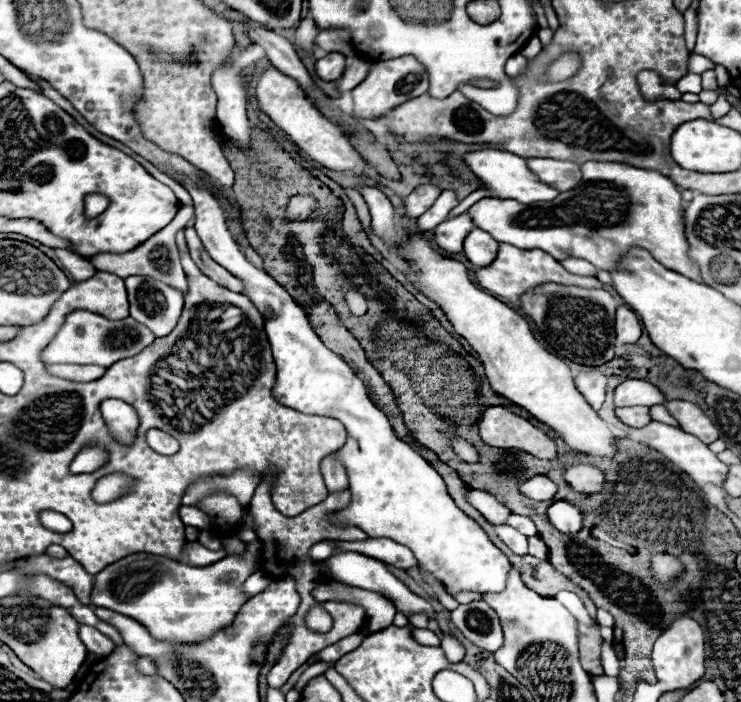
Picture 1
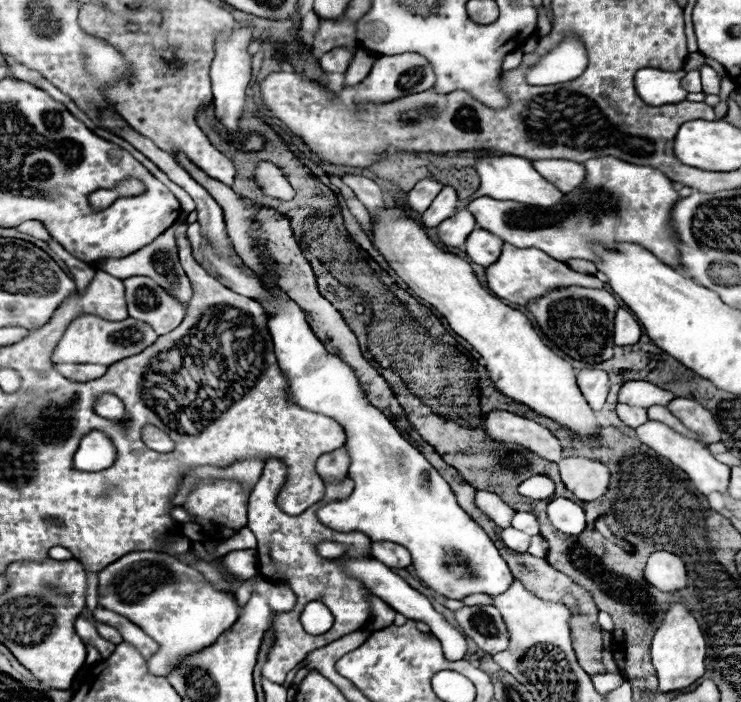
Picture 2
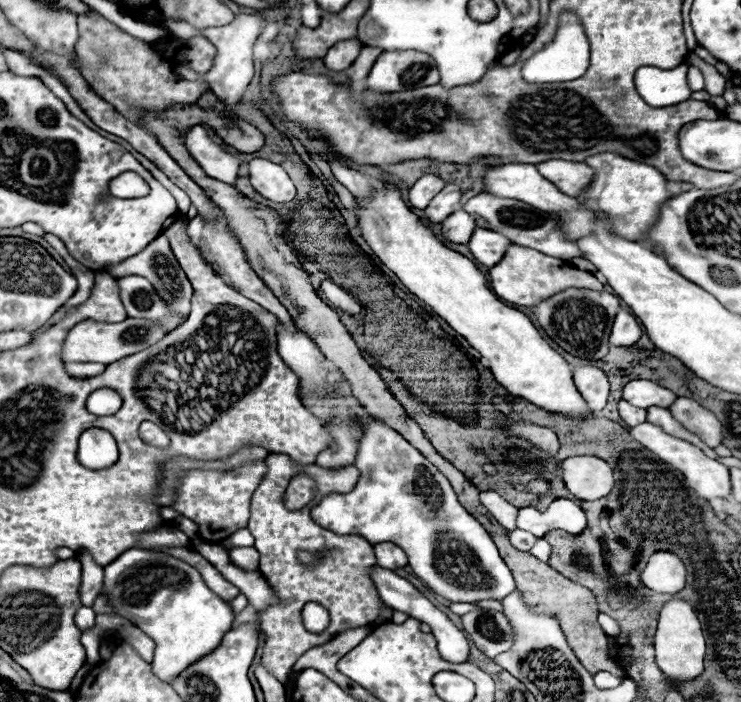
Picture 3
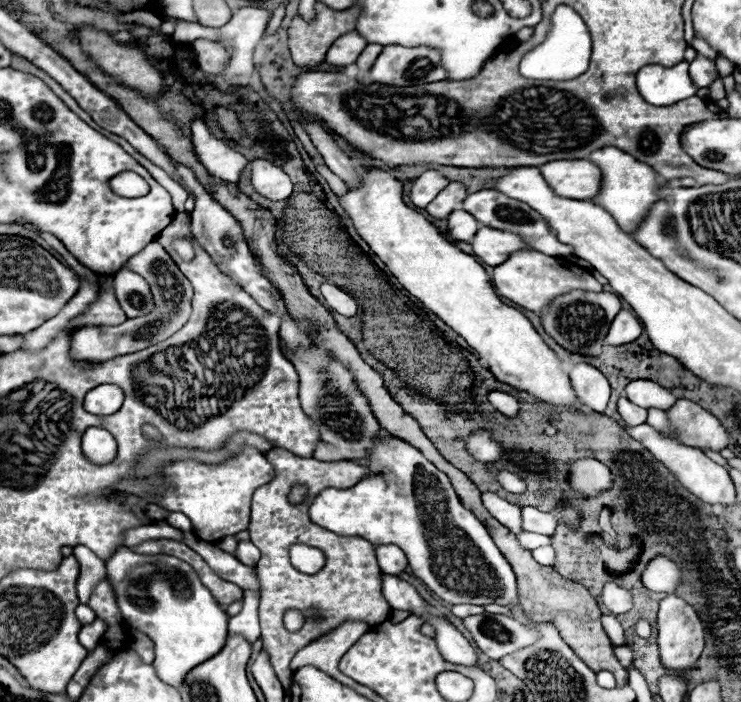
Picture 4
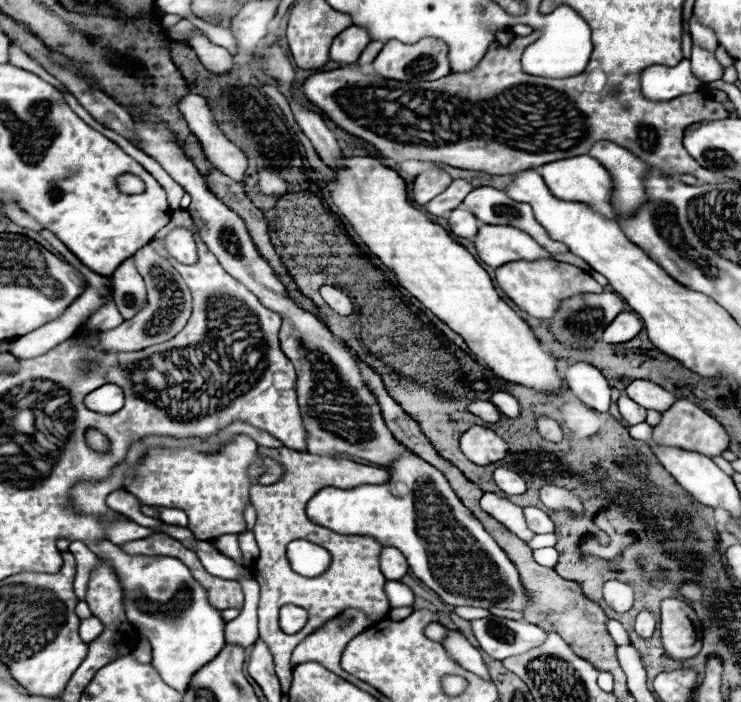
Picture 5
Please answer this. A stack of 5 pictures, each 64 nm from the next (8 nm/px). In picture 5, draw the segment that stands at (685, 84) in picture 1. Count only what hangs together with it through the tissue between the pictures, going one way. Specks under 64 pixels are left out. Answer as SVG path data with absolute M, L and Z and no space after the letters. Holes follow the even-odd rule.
M692 44L692 72L706 84L706 82L714 82L722 78L722 64L716 60L714 52L700 48L698 44Z

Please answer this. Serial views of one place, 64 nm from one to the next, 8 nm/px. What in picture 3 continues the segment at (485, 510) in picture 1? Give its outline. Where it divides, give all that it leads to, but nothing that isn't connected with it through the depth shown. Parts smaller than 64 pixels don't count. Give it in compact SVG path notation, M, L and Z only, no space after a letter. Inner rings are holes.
M495 491L480 492L479 498L481 504L506 530L514 530L516 528L516 516L518 516L518 508L516 506L510 506Z

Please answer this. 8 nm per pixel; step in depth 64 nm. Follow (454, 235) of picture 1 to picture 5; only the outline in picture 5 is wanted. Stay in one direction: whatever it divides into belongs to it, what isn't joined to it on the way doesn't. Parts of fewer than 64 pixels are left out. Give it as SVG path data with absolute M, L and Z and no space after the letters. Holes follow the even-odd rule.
M456 208L450 214L450 228L460 238L474 238L478 228L480 228L480 222L478 222L478 218L470 210Z

